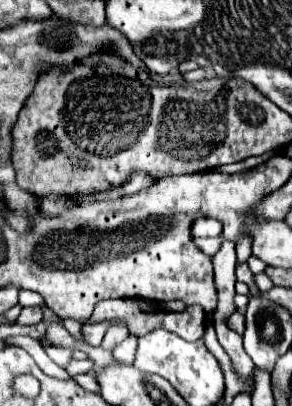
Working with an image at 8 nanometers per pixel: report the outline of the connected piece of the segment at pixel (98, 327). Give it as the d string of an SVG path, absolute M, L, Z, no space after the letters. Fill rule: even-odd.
M113 319L113 321L103 321L93 325L83 324L82 331L86 342L93 347L99 347L104 334L111 325L125 325L125 321L123 319Z

